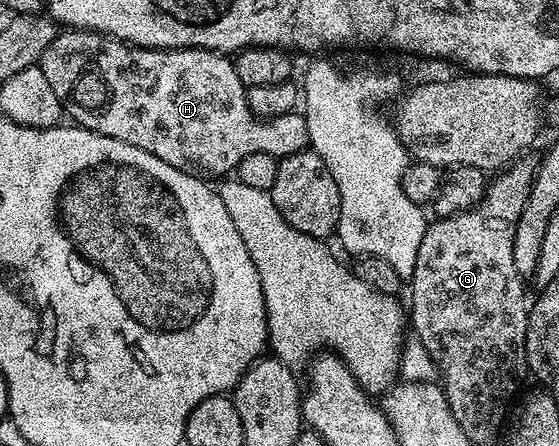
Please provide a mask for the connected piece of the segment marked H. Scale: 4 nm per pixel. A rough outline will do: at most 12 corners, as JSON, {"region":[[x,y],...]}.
{"region":[[65,28],[39,65],[76,125],[202,180],[310,149],[233,58]]}

